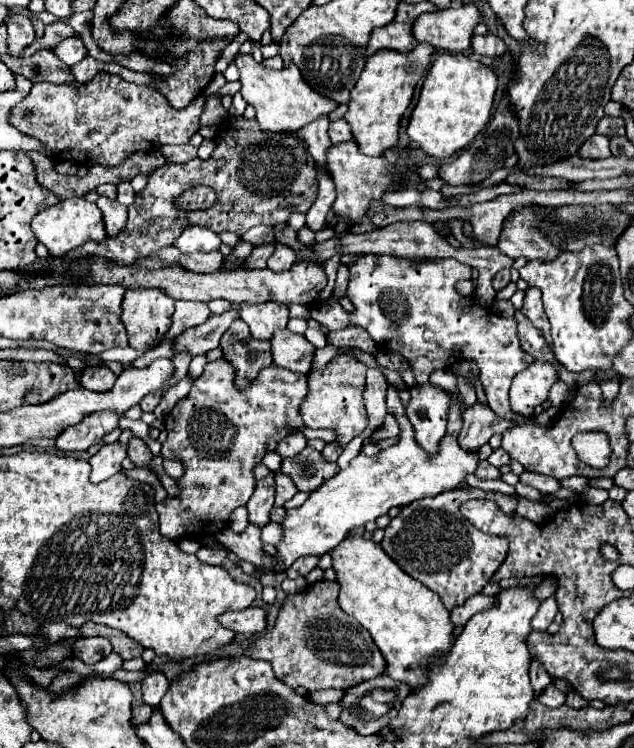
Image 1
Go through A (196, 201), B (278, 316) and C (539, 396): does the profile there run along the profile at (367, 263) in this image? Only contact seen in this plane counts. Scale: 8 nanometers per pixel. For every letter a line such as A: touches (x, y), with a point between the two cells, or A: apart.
A: apart
B: apart
C: touches (508, 393)

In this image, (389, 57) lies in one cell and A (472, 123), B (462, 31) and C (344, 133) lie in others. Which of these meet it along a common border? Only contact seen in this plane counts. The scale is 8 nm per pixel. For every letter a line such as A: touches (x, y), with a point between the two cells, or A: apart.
A: touches (430, 65)
B: touches (430, 44)
C: touches (349, 126)

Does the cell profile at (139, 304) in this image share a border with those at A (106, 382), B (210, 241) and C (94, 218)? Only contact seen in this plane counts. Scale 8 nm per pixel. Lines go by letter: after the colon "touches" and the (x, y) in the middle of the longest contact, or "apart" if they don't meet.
A: apart
B: apart
C: apart

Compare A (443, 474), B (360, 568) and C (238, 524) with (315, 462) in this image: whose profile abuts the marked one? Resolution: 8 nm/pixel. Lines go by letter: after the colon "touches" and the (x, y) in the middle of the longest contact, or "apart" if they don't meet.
A: touches (325, 482)
B: apart
C: apart

